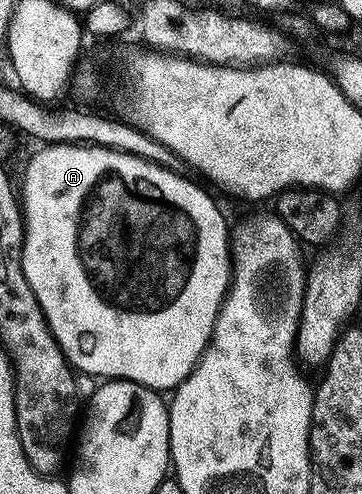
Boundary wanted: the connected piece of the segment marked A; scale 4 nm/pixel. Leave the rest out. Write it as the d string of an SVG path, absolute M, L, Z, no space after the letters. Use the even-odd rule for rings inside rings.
M46 144L39 149L41 150L30 159L29 166L25 169L25 183L22 186L20 184L19 187L19 204L23 210L23 220L25 223L25 246L21 249L21 262L23 263L23 275L27 275L31 291L35 295L35 299L39 303L39 307L51 327L51 331L57 334L57 342L64 351L65 358L69 360L74 370L80 371L82 374L88 375L93 379L101 377L97 379L137 381L140 385L146 385L147 388L158 391L172 391L176 389L178 385L183 383L183 379L187 379L187 375L191 375L191 371L197 365L197 360L201 358L203 351L209 346L209 337L213 334L213 324L217 318L217 312L221 309L221 305L225 301L225 294L229 291L229 282L231 280L231 229L230 226L225 226L225 217L221 214L220 207L209 198L208 191L210 192L210 190L208 188L205 188L206 190L200 189L195 182L188 181L185 175L165 169L145 158L124 153L123 150L109 149L107 146L92 144Z

